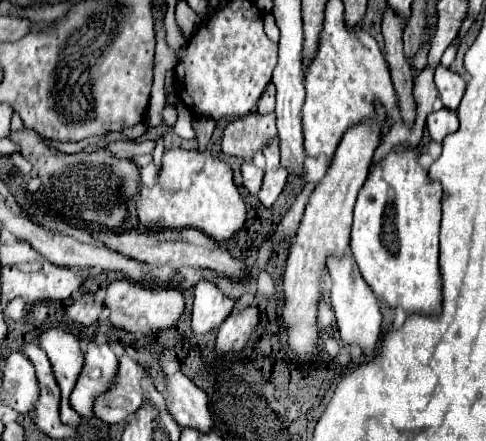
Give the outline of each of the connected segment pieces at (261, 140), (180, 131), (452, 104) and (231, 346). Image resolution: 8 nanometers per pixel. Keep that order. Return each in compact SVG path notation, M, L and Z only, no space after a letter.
M252 112L244 118L238 118L230 122L224 128L222 136L222 154L226 156L246 156L250 162L254 158L254 152L264 148L268 140L276 138L276 116L274 114L258 114Z
M178 102L176 110L178 110L178 120L176 120L176 124L174 124L174 132L176 132L180 138L186 138L186 140L194 138L194 128L192 128L190 110L188 110L182 102Z
M444 66L436 68L434 80L436 80L436 86L440 90L440 98L442 98L444 106L450 110L458 110L458 104L466 92L466 80Z
M244 308L236 314L230 314L228 320L220 326L218 338L216 338L216 360L224 354L236 354L240 352L250 334L254 332L258 324L258 308Z

